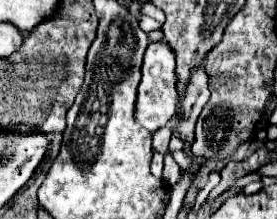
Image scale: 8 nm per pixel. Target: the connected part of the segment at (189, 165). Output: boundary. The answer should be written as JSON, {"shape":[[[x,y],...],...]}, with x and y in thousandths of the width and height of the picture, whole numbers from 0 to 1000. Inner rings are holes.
{"shape":[[[657,685],[632,689],[632,699],[617,699],[625,708],[625,726],[632,726],[635,744],[650,758],[657,776],[686,781],[700,804],[718,785],[718,753],[700,740],[697,721],[675,721],[664,712]]]}

